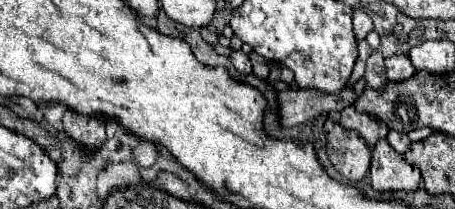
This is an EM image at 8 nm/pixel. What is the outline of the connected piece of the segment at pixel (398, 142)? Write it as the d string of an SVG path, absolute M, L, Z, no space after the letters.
M389 130L387 140L389 140L389 144L393 144L393 148L395 148L399 154L405 154L407 148L411 146L411 140L409 140L405 134L401 134L401 132L393 132L393 130Z

